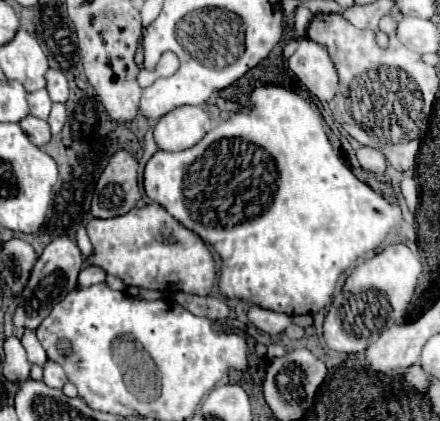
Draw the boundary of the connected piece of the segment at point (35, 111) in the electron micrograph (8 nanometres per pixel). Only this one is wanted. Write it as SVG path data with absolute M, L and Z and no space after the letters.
M46 88L36 90L36 92L30 92L28 94L28 106L30 106L30 114L32 116L36 116L36 118L48 118L52 100L50 100Z

